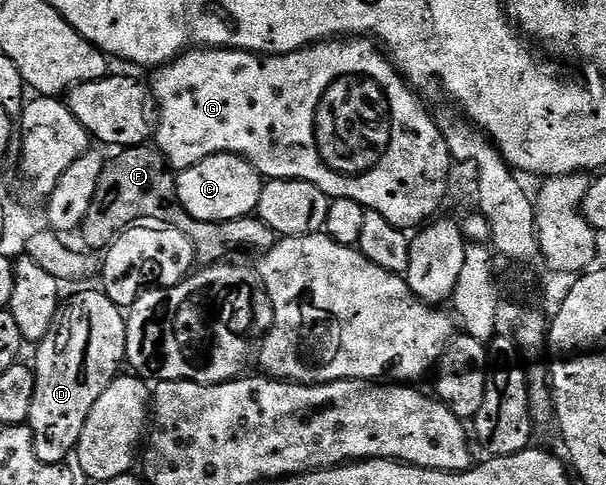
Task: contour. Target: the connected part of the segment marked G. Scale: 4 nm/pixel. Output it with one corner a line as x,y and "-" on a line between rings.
328,39
309,45
306,49
274,55
246,53
240,49
200,47
180,53
175,60
158,66
152,73
155,74
152,75
151,81
149,80
149,93
157,106
157,124
153,129
153,145
163,154
163,158
167,160
167,164
172,170
178,171
193,167
197,163
201,163
201,159
211,157
214,153
238,153
264,179
308,181
320,189
328,199
336,197
353,199
357,203
361,203
364,209
372,209
377,211
377,215
385,215
385,219
389,219
389,223
393,223
393,227
404,231
414,230
416,227
430,222
438,214
435,212
442,207
443,200
447,197
447,180
451,177
453,162
449,147
437,127
432,110
430,108
427,110
419,102
420,94
403,80
398,69
391,64
390,57
374,40

